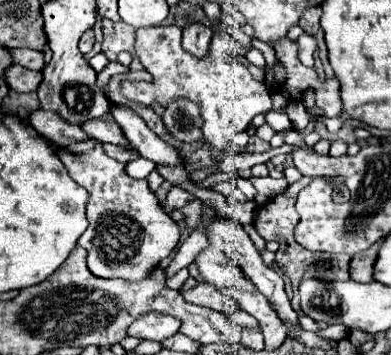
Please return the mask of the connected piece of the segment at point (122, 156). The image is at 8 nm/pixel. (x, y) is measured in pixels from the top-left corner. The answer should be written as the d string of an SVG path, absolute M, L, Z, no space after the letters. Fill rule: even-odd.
M104 143L103 146L106 154L110 154L114 160L118 160L122 164L128 164L128 162L140 158L140 154L138 154L136 148L132 148L132 150L130 148L118 148L118 146L112 146L110 143Z

